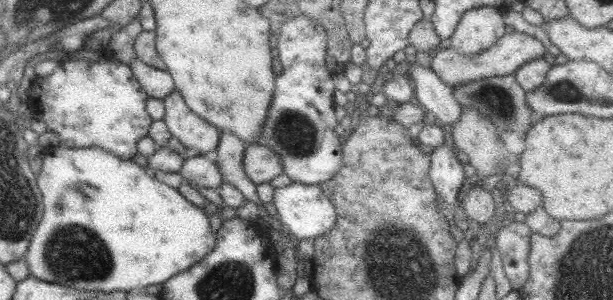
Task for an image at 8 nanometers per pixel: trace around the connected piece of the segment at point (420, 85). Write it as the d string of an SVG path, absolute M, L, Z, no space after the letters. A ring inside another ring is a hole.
M409 60L403 65L414 84L414 95L419 107L429 114L435 123L450 125L458 121L463 114L462 106L454 97L452 87L439 78L430 68Z

